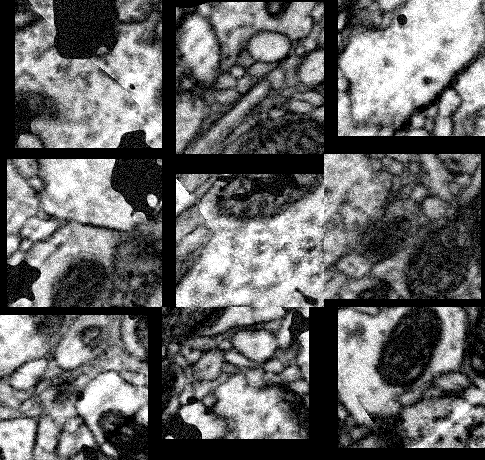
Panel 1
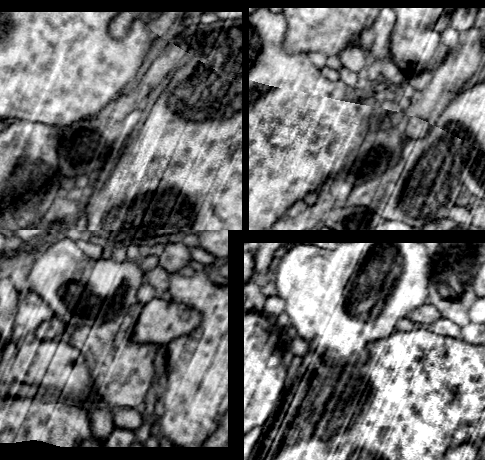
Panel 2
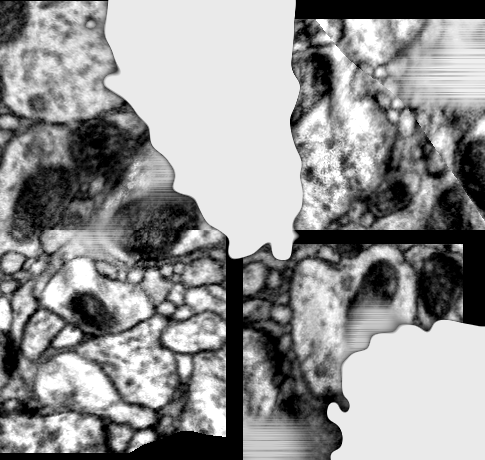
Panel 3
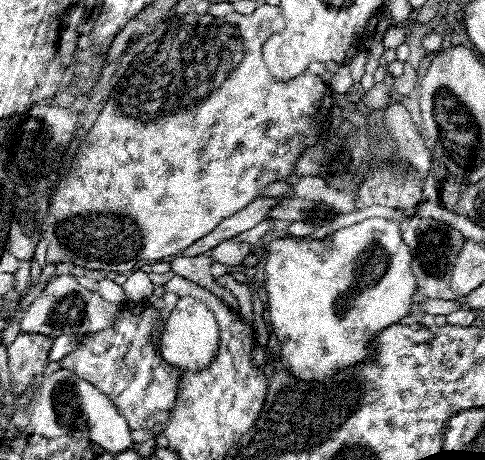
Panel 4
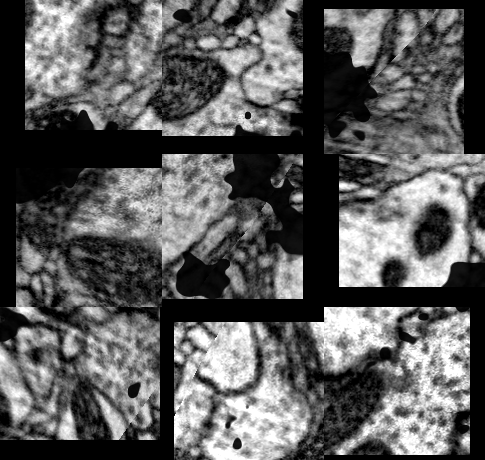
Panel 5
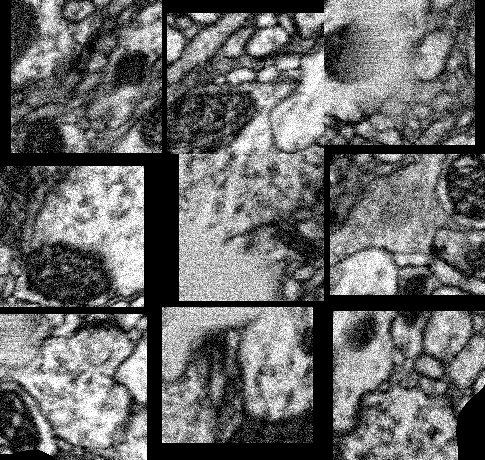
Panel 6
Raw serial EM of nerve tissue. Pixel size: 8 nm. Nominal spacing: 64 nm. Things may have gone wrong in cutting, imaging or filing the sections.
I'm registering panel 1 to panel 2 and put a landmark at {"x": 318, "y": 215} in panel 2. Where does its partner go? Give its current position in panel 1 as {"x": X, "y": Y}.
{"x": 332, "y": 290}

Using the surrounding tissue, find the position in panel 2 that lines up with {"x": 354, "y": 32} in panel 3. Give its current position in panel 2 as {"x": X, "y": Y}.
{"x": 300, "y": 28}

